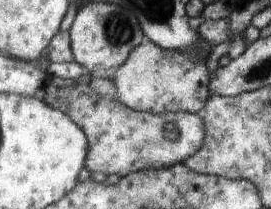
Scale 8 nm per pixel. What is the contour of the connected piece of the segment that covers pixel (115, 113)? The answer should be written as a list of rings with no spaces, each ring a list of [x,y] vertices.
[[[88,72],[85,78],[80,75],[76,80],[46,79],[37,99],[44,100],[52,108],[66,112],[75,125],[86,132],[89,139],[87,170],[103,175],[120,175],[133,171],[143,171],[147,167],[169,167],[183,163],[187,157],[195,155],[205,141],[205,125],[200,114],[149,113],[129,109],[117,99],[111,79],[95,76]]]

